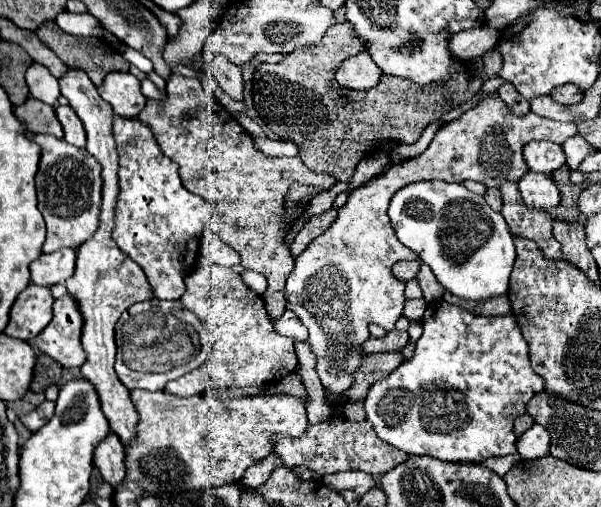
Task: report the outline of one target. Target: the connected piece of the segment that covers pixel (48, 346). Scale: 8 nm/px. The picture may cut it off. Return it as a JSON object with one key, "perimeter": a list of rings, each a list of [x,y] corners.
{"perimeter":[[[62,296],[54,300],[54,318],[52,322],[34,338],[34,344],[54,358],[64,368],[78,368],[84,360],[84,352],[80,346],[82,318],[78,316],[78,308],[74,308],[74,300]]]}

